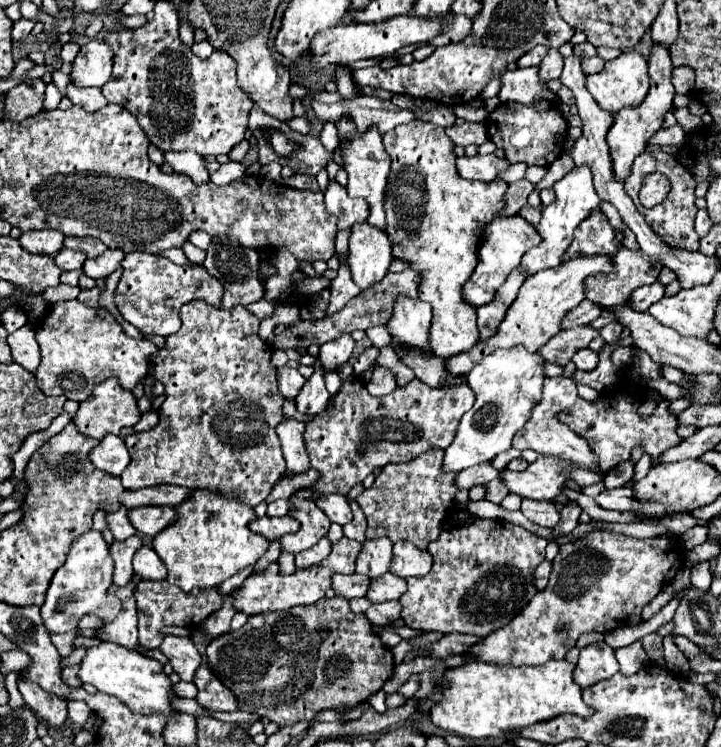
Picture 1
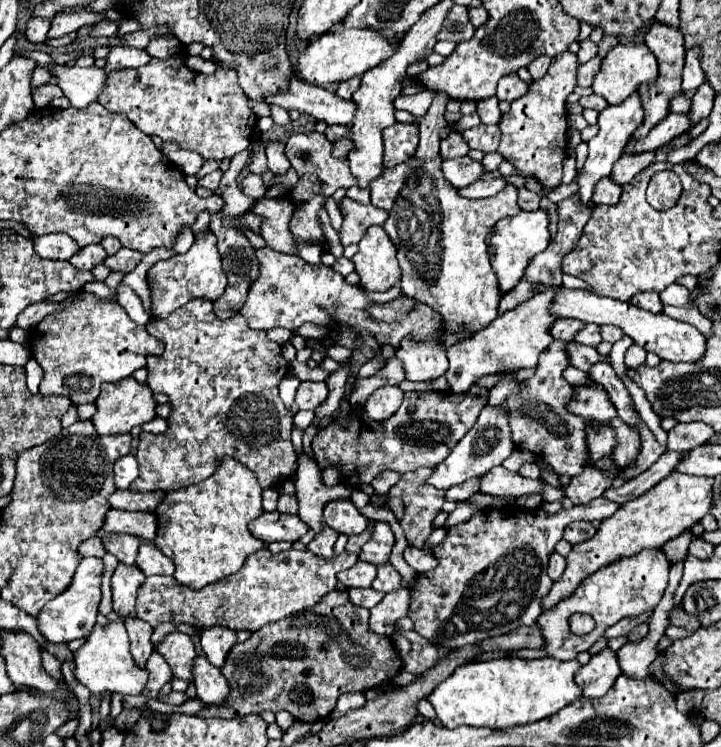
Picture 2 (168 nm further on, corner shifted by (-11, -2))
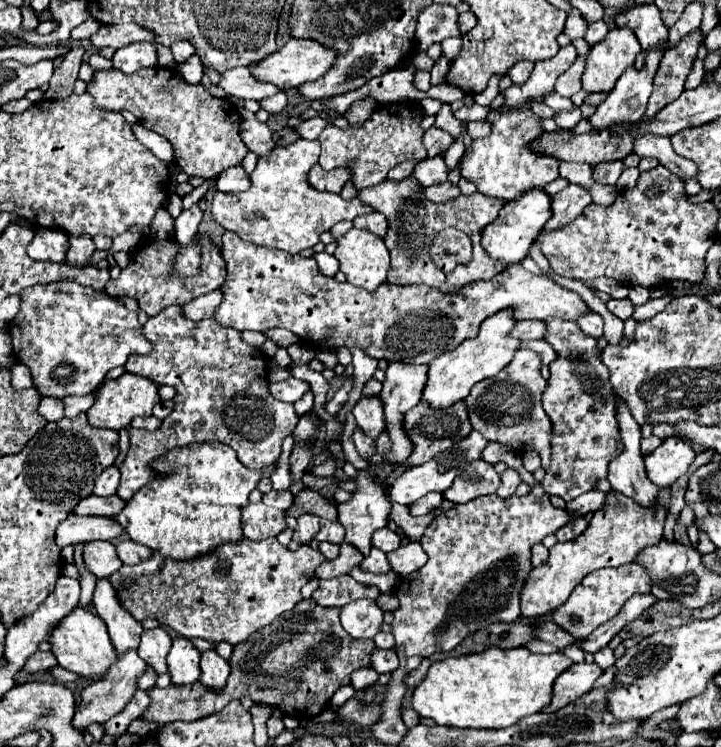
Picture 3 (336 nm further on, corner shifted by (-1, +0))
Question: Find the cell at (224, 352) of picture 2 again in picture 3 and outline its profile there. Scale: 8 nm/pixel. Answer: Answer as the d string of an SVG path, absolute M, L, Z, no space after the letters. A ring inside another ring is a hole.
M181 305L167 307L155 317L149 317L147 323L143 325L143 335L145 339L151 341L153 349L147 355L131 355L125 369L129 373L141 375L145 379L151 379L155 385L171 385L175 387L175 397L173 397L173 413L167 415L157 431L143 431L143 429L129 429L131 435L131 447L121 463L121 483L117 489L117 495L121 499L131 499L135 491L139 491L143 485L149 481L157 479L157 471L151 467L153 461L165 457L171 449L181 449L191 443L225 443L237 451L239 461L253 471L263 471L277 463L281 455L281 443L283 439L295 429L297 425L297 413L293 405L281 403L273 399L269 393L269 357L257 349L247 345L241 339L241 331L229 329L219 325L215 319L203 319L203 321L191 321L183 315Z

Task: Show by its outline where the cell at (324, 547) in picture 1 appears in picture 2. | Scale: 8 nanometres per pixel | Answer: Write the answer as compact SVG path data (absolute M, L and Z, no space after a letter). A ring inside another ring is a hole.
M323 525L323 533L317 533L313 537L313 541L307 545L307 549L313 551L315 555L319 555L319 557L331 559L333 557L333 543L335 543L335 539L337 539L337 533L331 527Z

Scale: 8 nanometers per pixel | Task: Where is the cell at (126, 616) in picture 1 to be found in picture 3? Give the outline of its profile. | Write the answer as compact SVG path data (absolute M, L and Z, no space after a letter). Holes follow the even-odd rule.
M129 649L127 653L119 655L119 663L115 663L109 669L109 675L105 675L105 681L109 681L111 685L97 685L91 683L83 689L81 693L81 703L79 703L79 711L73 717L73 727L77 727L79 731L85 731L85 727L89 723L105 723L111 717L115 717L117 713L121 713L125 709L125 705L131 701L133 693L137 691L137 679L145 673L145 661L139 657L137 649Z

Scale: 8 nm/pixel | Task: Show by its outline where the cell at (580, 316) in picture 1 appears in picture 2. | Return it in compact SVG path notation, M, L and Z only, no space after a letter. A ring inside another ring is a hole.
M557 319L555 325L551 325L551 337L559 341L573 341L573 335L583 327L581 321L575 319Z

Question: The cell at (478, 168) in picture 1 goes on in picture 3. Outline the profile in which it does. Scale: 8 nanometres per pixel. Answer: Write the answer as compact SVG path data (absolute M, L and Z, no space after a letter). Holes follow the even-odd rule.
M435 155L435 157L427 157L423 159L415 171L413 171L415 179L419 179L419 183L423 187L431 187L437 183L445 183L447 175L449 175L449 167L443 159L443 155Z

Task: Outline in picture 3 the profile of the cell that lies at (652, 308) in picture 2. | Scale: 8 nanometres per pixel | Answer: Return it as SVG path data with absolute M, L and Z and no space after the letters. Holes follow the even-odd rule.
M611 299L611 301L607 301L607 309L613 313L613 315L617 315L619 319L629 319L631 315L633 315L633 311L635 311L635 305L631 303L631 299Z

